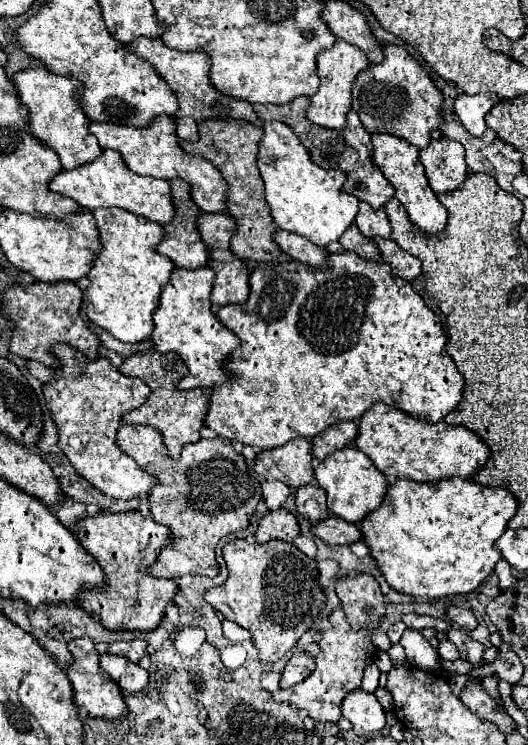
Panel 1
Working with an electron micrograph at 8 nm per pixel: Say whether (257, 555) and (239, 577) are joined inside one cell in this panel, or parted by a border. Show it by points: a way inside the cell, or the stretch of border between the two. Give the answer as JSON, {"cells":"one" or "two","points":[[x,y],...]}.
{"cells":"one","points":[[261,559]]}

